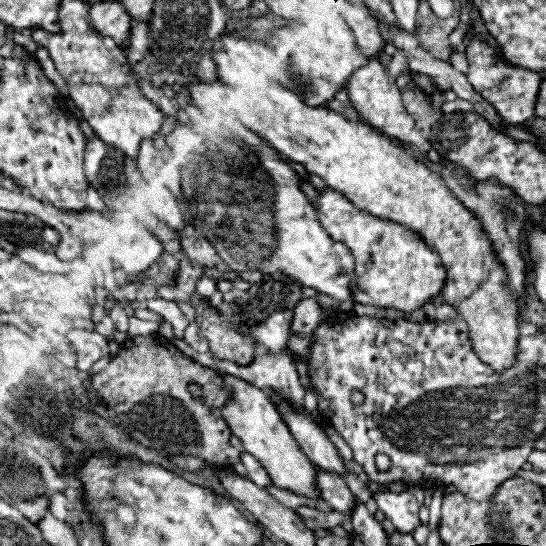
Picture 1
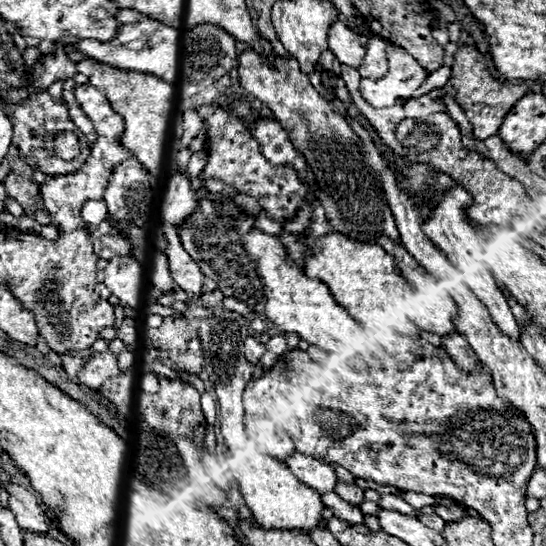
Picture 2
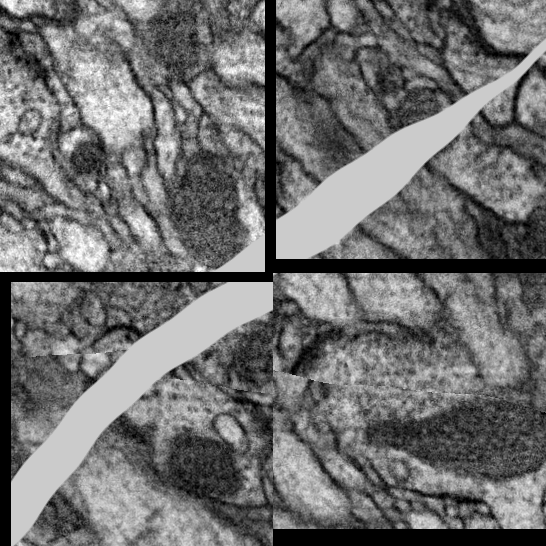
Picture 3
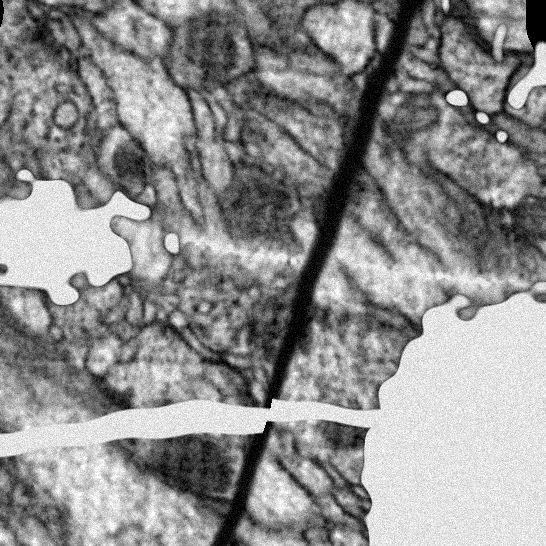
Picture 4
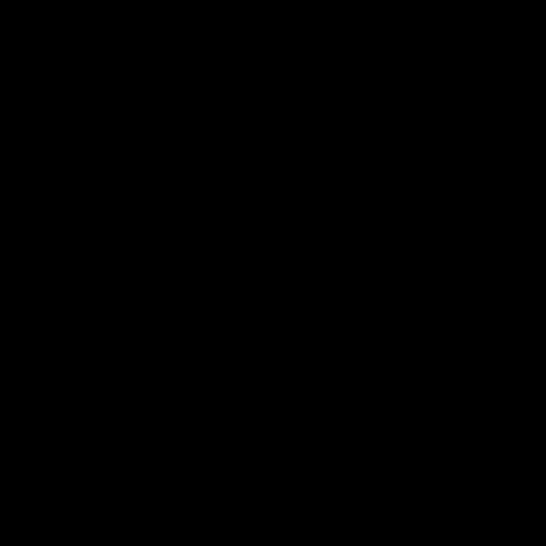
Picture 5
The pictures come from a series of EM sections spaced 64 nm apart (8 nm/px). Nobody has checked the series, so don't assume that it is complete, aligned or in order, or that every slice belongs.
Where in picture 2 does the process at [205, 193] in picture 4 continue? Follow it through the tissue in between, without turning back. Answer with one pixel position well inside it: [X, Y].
[186, 274]

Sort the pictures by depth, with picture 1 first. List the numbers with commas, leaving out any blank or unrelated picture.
1, 3, 4, 2

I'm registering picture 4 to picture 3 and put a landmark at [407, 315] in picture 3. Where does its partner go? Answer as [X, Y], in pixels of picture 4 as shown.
[403, 301]

